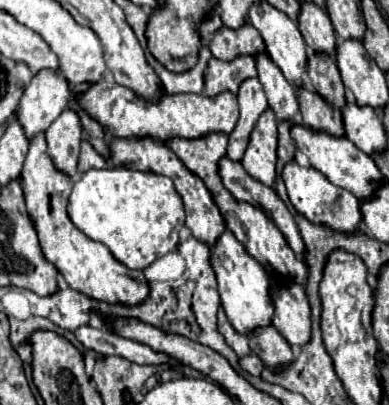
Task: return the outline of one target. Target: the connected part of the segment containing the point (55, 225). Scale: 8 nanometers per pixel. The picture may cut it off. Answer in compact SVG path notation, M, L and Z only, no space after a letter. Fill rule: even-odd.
M37 134L31 138L31 146L21 170L21 186L25 192L27 212L35 224L39 244L43 250L43 256L65 276L67 284L95 300L103 300L109 304L141 304L149 292L147 280L141 270L131 270L117 262L113 254L103 246L101 242L91 240L85 236L67 214L67 204L73 188L73 178L65 176L63 172L57 172L53 168L53 160L49 160L47 148L45 148L45 134Z

